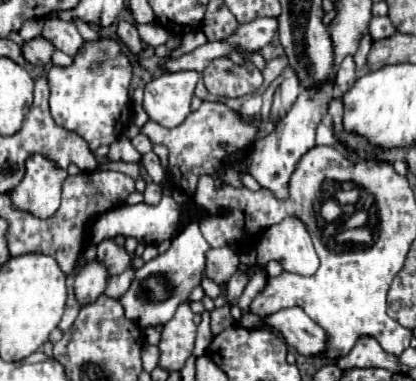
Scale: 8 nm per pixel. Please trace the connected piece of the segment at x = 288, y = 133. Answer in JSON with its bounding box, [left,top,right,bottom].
[247,83,333,201]

